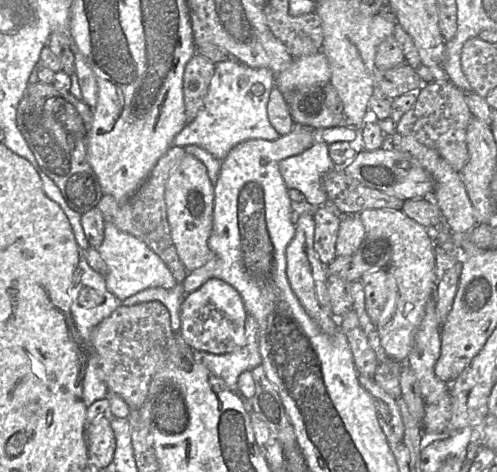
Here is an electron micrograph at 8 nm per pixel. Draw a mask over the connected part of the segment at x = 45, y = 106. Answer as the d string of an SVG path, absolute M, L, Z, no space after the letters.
M28 84L17 107L16 122L40 168L58 186L68 206L80 215L95 208L103 197L99 180L87 158L87 136L93 120L92 109L71 92L60 91L53 84Z

